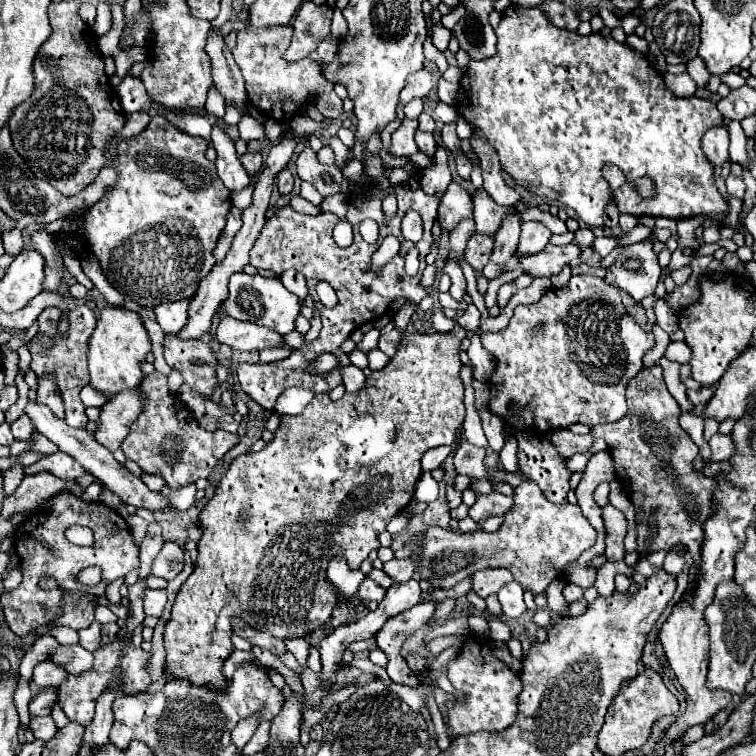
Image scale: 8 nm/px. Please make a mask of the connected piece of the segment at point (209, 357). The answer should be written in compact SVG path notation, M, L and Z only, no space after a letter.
M166 335L164 357L172 369L182 373L188 387L192 387L204 397L210 397L214 393L218 385L218 355L208 341L178 341L176 335Z

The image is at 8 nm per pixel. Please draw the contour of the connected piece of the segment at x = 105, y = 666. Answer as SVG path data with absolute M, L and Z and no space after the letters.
M114 639L108 645L100 645L94 651L94 663L90 671L84 671L80 675L68 675L60 687L58 687L58 703L62 707L62 711L66 713L66 717L70 721L76 721L80 725L90 725L90 721L94 719L94 707L96 707L96 699L108 689L108 685L112 681L120 681L122 685L118 687L118 693L124 695L138 695L144 693L152 687L152 679L150 673L146 671L148 663L150 663L150 653L146 653L142 647L132 645L132 641L122 641L122 639Z

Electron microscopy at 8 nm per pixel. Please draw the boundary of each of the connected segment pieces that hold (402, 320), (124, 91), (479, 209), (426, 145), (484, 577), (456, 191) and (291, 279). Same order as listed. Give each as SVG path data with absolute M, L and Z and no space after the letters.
M408 301L408 305L404 305L400 311L396 311L396 315L392 317L392 323L394 323L394 329L398 331L406 331L408 323L410 323L410 317L414 313L414 303Z
M126 75L120 81L120 85L116 87L116 93L118 93L120 103L122 103L126 113L140 111L148 103L148 93L146 93L142 81L138 77L132 77L132 75Z
M478 189L474 195L474 221L476 231L494 235L498 231L498 221L510 213L510 207L500 207L484 189Z
M418 129L418 131L416 131L416 135L414 135L414 139L416 139L418 149L422 149L422 151L426 151L426 153L434 155L434 151L436 151L436 141L434 141L432 133L426 133L426 131Z
M482 569L474 573L472 589L480 597L488 597L490 593L498 593L500 587L504 587L508 581L512 581L512 573L508 569Z
M452 181L438 205L436 221L444 231L452 231L464 217L472 217L472 199L466 189Z
M284 271L280 275L280 279L292 293L296 293L300 297L300 303L304 305L306 297L308 297L308 289L306 289L306 279L302 277L302 273L300 271Z

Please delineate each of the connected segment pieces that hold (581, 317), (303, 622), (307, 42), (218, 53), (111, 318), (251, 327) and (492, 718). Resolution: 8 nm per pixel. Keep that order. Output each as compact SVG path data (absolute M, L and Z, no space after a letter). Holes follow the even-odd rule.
M572 275L568 287L548 289L542 299L530 307L518 305L510 325L498 333L480 335L482 347L496 359L496 369L490 377L490 413L510 421L518 411L530 409L534 413L532 431L546 433L552 429L566 429L574 423L596 425L614 421L626 415L626 385L638 369L642 357L654 345L652 331L644 331L624 309L620 291L596 275Z
M457 325L450 333L430 333L430 335L422 335L422 333L412 333L412 335L402 335L400 345L396 355L392 357L392 361L382 369L382 371L374 371L368 377L368 385L358 391L358 393L346 393L340 401L330 401L328 395L316 395L312 399L312 403L304 409L302 415L296 417L282 417L278 431L274 433L274 441L270 441L266 445L266 449L262 449L260 453L246 453L240 455L232 461L232 465L228 467L226 475L222 477L220 485L216 487L214 497L206 503L206 507L200 513L200 527L202 527L202 537L198 541L198 559L196 559L196 567L192 571L192 575L184 581L184 585L180 587L176 601L172 605L170 611L170 621L166 623L164 629L164 647L166 647L166 671L174 677L186 677L188 681L194 681L196 685L218 685L218 689L222 689L222 685L226 685L226 679L222 677L222 661L232 653L232 625L230 619L234 617L234 613L238 613L248 625L268 631L274 637L280 639L288 639L288 637L306 637L308 633L316 631L318 627L322 627L330 615L332 609L336 607L336 597L334 597L334 585L330 585L326 581L326 565L330 561L330 557L334 557L334 553L344 553L344 557L348 559L350 569L358 569L360 563L368 557L368 553L372 549L378 549L378 541L376 535L380 531L386 531L388 521L398 515L414 497L414 489L416 489L416 481L420 479L422 471L420 471L420 457L424 451L432 449L432 447L440 447L440 445L454 445L456 441L456 429L462 427L462 421L465 417L464 405L464 385L460 379L460 369L462 363L460 361L460 345L462 339L467 335L464 328ZM366 409L380 409L384 415L390 415L396 423L396 441L394 441L394 449L390 451L390 455L382 461L378 461L378 465L374 467L366 467L366 469L358 469L358 465L350 465L344 457L342 457L342 449L344 449L344 441L342 441L342 429L340 427L350 427L358 417L366 415Z
M312 1L302 3L294 17L294 35L290 47L282 55L286 61L298 61L308 57L330 35L332 7L316 5Z
M218 31L208 35L206 53L212 59L212 79L214 79L216 89L226 97L226 101L236 103L242 113L248 113L246 105L244 105L246 89L244 89L242 73L230 53L230 49L226 47L224 39L218 35Z
M104 307L98 315L96 329L88 343L88 373L90 385L108 397L120 393L122 389L134 389L142 381L140 361L146 359L150 351L150 337L142 325L140 313L128 311L124 307Z
M222 317L214 339L220 345L226 345L230 349L236 351L260 351L266 347L280 347L282 343L282 335L274 333L272 329L264 329L258 327L254 323L248 321L238 321L234 317Z
M488 637L466 639L458 657L448 663L448 679L454 689L464 693L464 701L456 699L448 713L448 729L452 737L490 731L498 733L508 729L516 721L518 695L522 691L522 681L504 661L496 659L492 653L492 641Z

